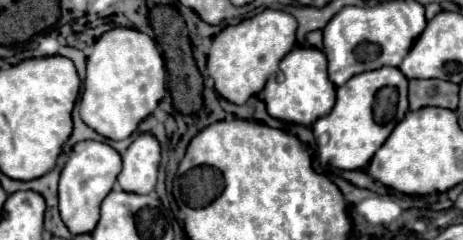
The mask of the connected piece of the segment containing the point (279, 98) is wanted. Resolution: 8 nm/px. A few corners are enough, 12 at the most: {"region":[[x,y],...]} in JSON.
{"region":[[296,46],[262,90],[272,118],[310,126],[336,86],[324,52]]}

